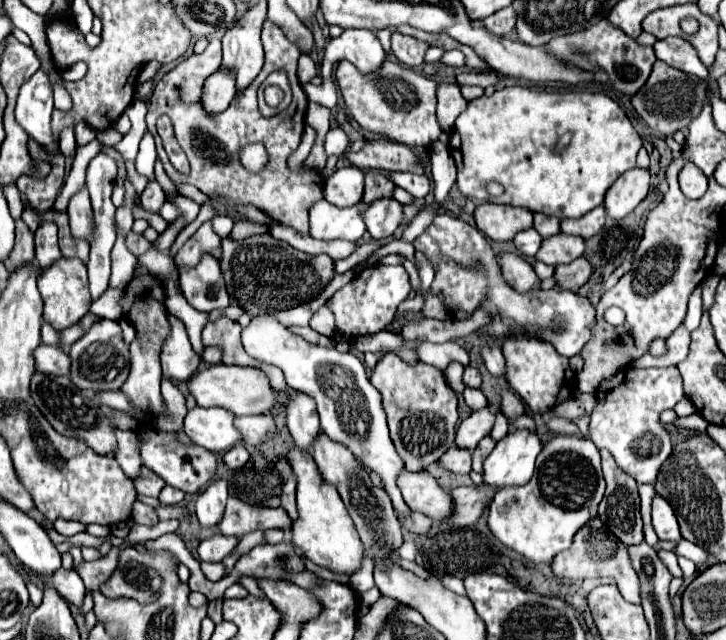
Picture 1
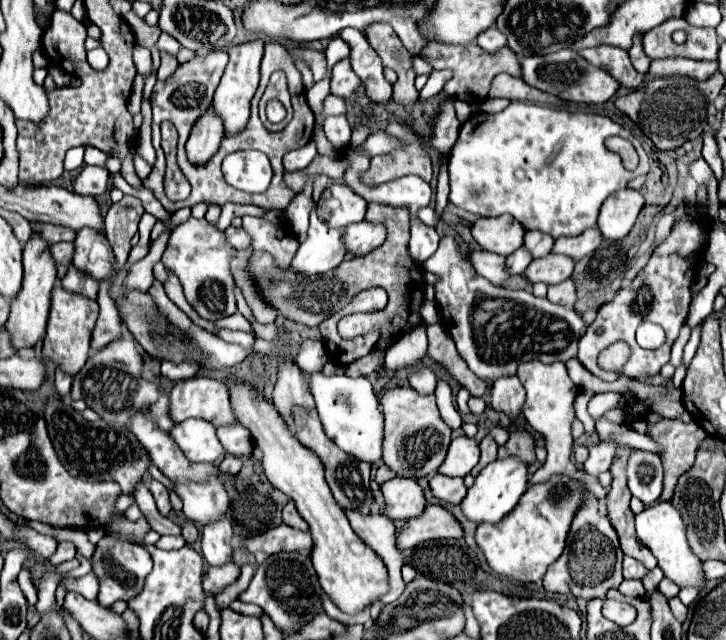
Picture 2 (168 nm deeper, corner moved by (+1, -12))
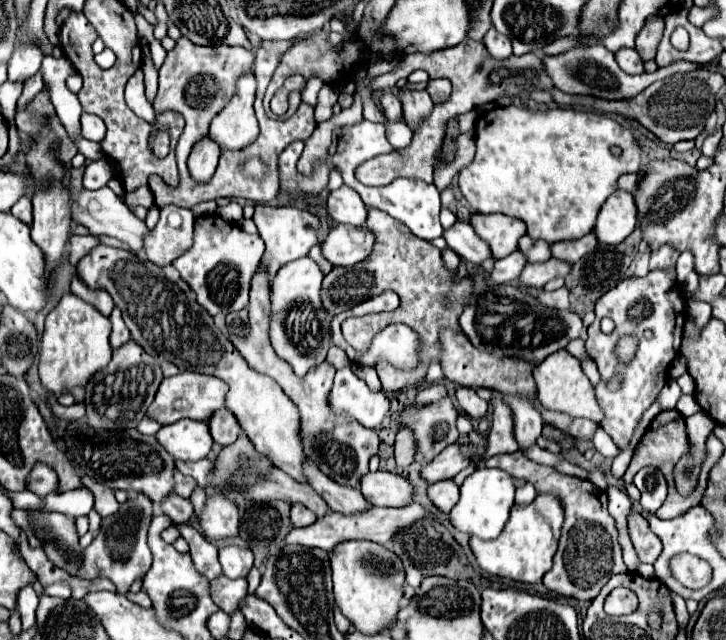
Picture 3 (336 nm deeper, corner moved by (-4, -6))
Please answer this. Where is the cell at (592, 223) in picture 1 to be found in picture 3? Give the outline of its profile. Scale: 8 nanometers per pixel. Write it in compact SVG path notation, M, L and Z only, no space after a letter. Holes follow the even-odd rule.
M590 232L578 240L562 240L562 242L554 242L550 248L552 248L552 256L554 258L562 258L570 264L574 264L576 260L580 260L584 254L588 254L590 250L594 250L598 244L596 240L596 234Z

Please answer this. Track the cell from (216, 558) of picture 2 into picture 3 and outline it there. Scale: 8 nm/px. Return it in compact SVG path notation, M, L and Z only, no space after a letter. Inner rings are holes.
M228 544L228 546L220 546L220 564L222 564L222 572L228 578L240 578L246 576L248 570L252 568L254 562L254 554L250 548L242 548L238 544Z

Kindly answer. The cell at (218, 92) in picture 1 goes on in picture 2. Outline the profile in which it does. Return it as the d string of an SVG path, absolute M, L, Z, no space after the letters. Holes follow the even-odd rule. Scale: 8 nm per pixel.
M209 108L205 112L205 116L199 120L199 124L193 126L191 136L185 144L189 162L195 166L207 164L209 158L213 158L213 154L219 150L221 140L223 140L221 122L213 120L213 110Z

